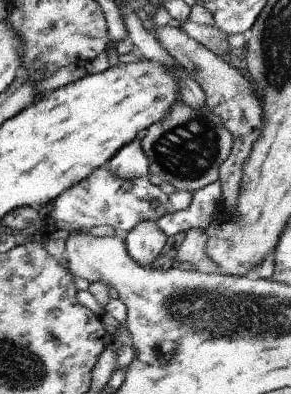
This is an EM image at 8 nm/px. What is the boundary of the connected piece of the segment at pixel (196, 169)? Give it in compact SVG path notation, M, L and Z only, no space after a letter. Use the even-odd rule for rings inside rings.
M180 99L171 104L161 120L142 132L140 139L148 170L175 190L190 193L217 180L218 169L231 149L230 133L223 127L220 117L206 105L202 110L195 110Z

